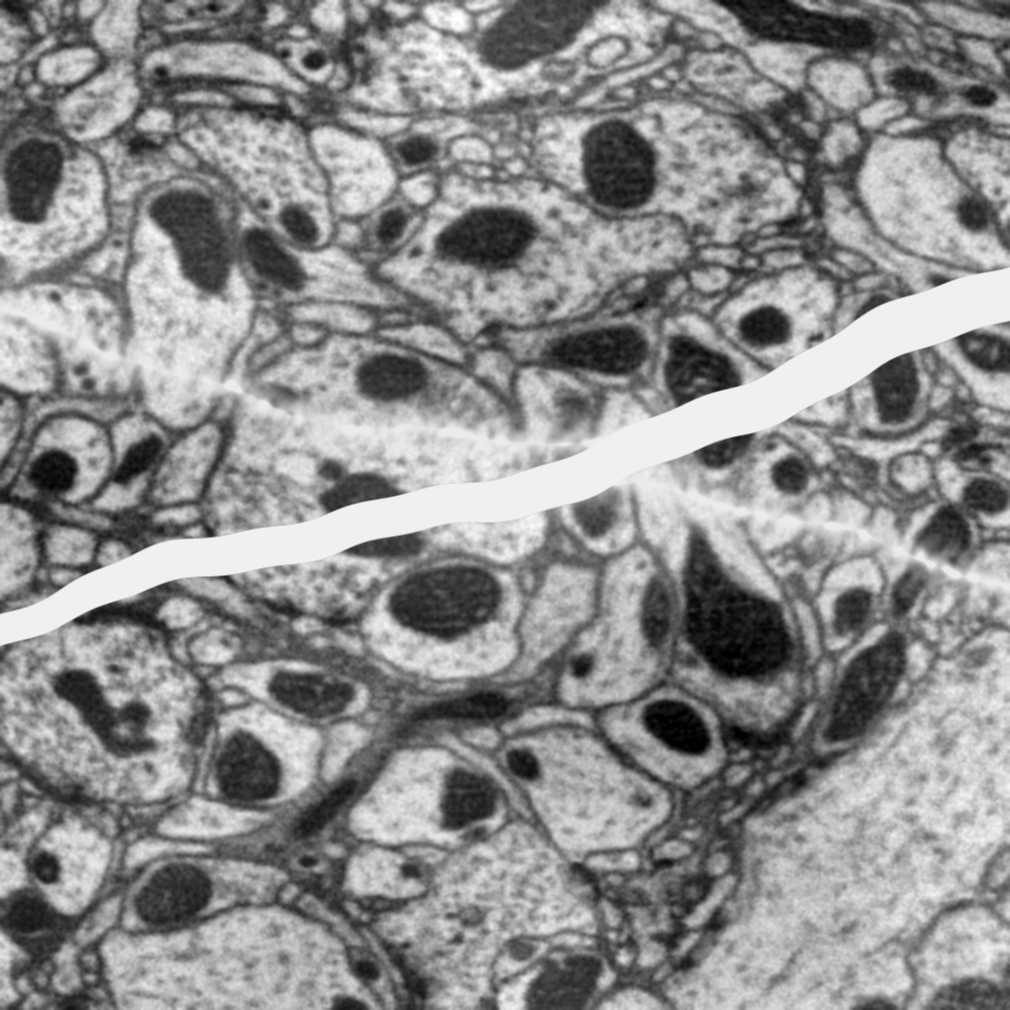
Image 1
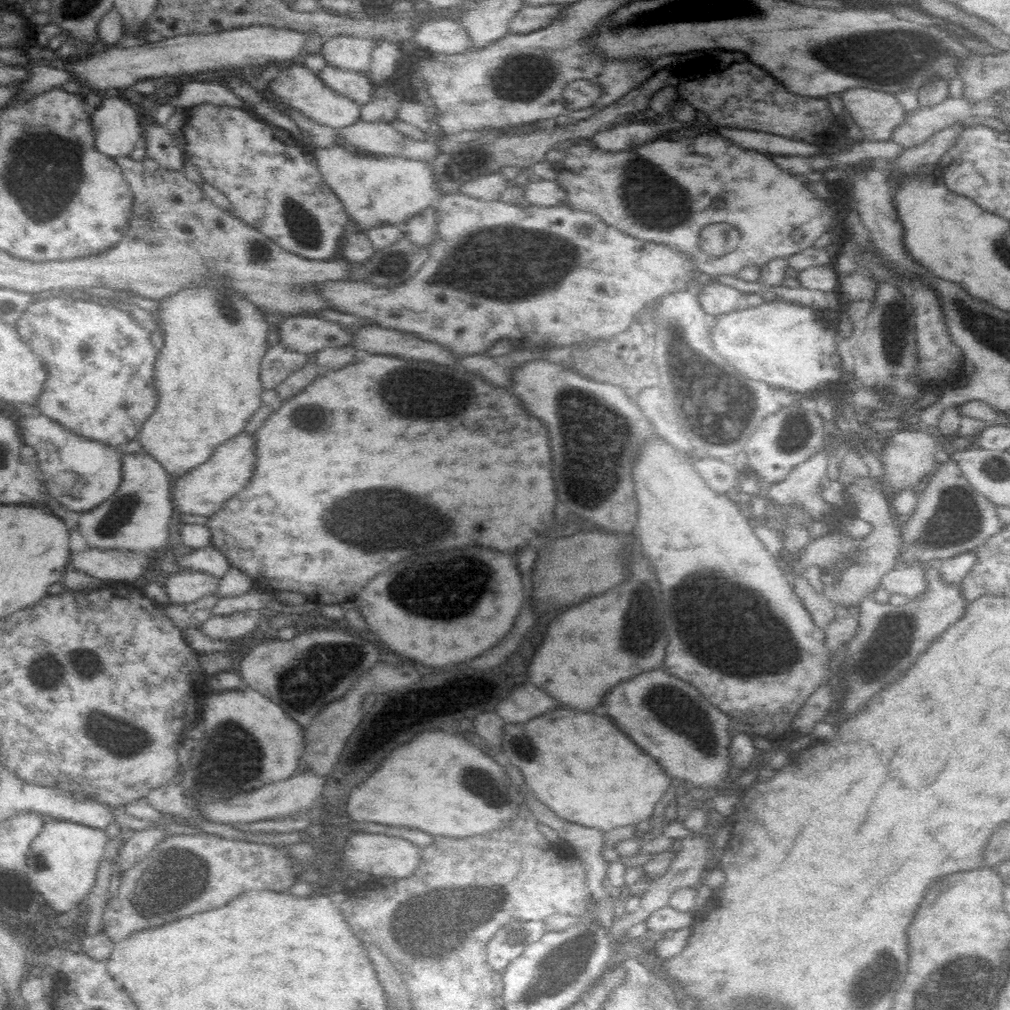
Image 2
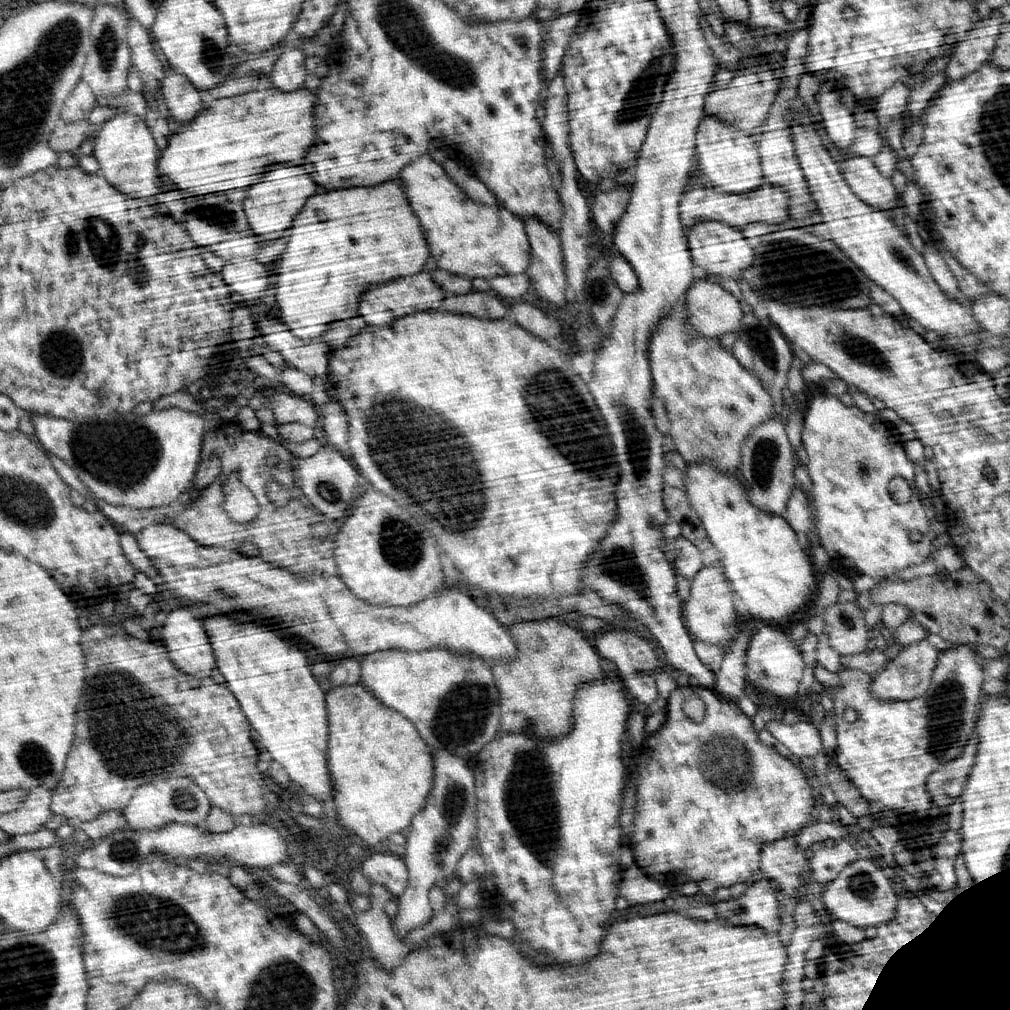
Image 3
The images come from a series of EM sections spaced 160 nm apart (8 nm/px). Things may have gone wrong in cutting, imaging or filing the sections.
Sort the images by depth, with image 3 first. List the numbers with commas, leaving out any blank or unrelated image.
3, 2, 1

